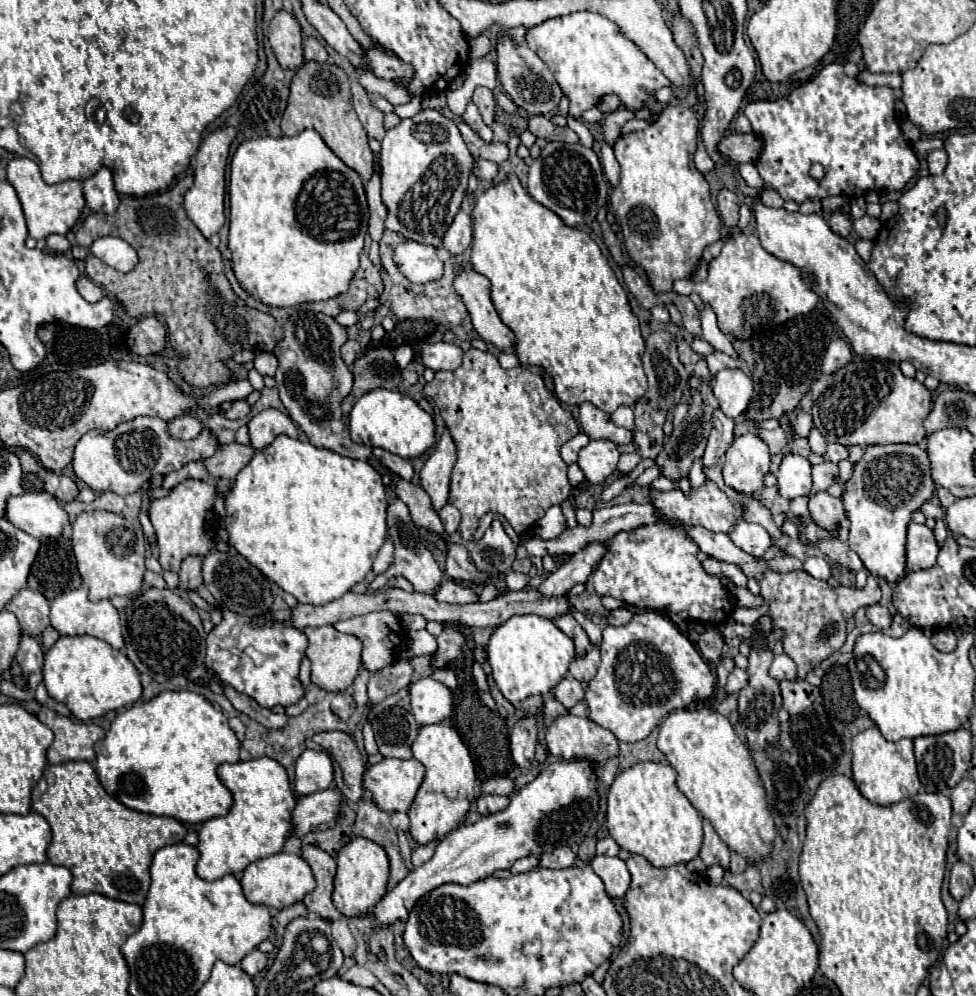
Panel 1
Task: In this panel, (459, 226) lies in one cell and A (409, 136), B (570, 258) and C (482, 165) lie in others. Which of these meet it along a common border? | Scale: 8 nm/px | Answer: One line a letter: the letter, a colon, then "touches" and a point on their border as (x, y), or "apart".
A: touches (447, 228)
B: touches (472, 227)
C: apart

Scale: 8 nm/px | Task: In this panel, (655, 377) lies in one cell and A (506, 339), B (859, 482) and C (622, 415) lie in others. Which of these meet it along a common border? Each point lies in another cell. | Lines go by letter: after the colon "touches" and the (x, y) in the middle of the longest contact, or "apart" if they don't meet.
A: apart
B: apart
C: touches (634, 419)

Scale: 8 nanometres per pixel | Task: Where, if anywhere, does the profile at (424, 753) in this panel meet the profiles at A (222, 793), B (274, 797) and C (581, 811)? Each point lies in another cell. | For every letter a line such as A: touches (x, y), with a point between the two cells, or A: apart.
A: apart
B: apart
C: touches (450, 831)

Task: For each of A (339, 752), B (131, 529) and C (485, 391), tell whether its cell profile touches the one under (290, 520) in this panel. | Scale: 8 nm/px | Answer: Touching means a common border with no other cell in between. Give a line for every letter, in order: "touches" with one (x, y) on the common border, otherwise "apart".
A: apart
B: apart
C: apart

